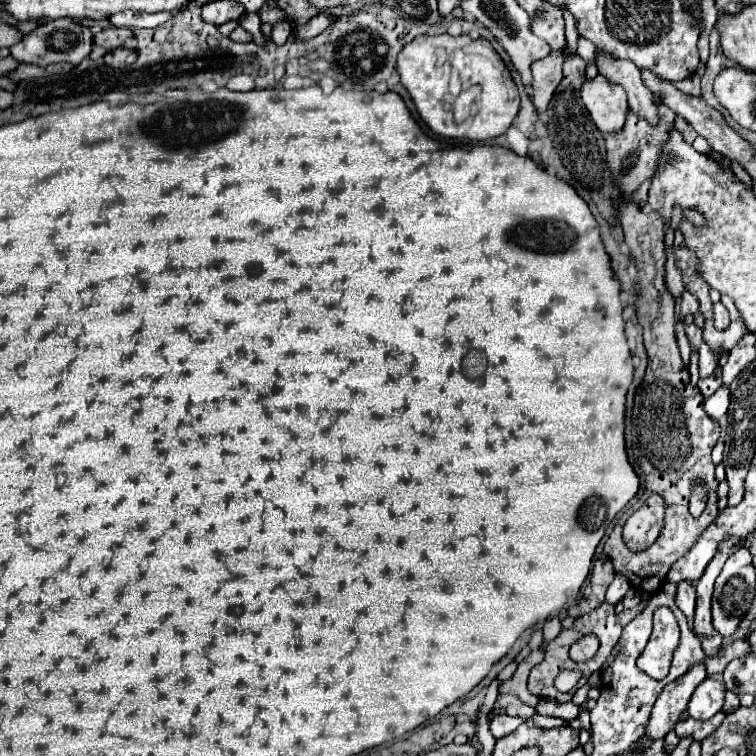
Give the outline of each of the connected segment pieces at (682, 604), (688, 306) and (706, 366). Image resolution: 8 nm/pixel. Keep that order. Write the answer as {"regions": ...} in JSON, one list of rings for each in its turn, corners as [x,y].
{"regions":[[[[688,582],[678,584],[678,594],[676,594],[676,604],[684,612],[688,620],[692,620],[694,614],[694,604],[696,604],[696,590]]],[[[684,292],[682,302],[680,302],[680,322],[684,321],[684,316],[688,316],[688,314],[692,314],[696,318],[698,312],[700,312],[698,310],[698,300],[690,292]]],[[[708,344],[700,346],[700,378],[706,378],[714,372],[718,360],[726,354],[728,350],[724,346],[720,346],[720,350],[712,350]]]]}

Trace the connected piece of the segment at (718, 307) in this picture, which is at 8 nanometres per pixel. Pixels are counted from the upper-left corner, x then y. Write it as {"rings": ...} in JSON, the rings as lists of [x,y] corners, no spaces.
{"rings":[[[716,302],[712,312],[714,312],[714,326],[716,326],[716,330],[726,330],[728,324],[730,324],[730,316],[728,316],[726,306],[722,302]]]}

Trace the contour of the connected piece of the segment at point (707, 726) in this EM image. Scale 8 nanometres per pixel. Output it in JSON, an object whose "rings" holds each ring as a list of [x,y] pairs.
{"rings":[[[718,712],[714,718],[710,720],[694,720],[694,718],[688,718],[684,722],[678,722],[675,725],[675,732],[678,732],[678,736],[692,736],[694,740],[704,740],[708,734],[712,734],[724,720],[724,712]]]}

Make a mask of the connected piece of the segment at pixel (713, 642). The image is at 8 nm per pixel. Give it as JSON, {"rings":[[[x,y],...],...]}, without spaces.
{"rings":[[[714,634],[714,636],[708,636],[708,638],[702,638],[702,648],[706,657],[711,657],[720,649],[722,644],[722,636],[720,634]]]}

